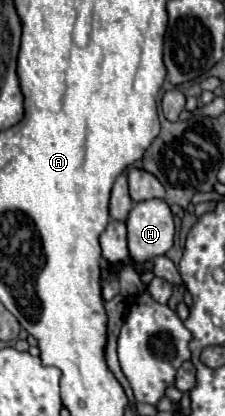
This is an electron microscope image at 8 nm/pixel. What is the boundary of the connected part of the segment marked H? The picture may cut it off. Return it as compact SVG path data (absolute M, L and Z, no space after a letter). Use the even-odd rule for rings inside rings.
M164 199L136 203L126 219L128 249L134 263L164 255L174 241L174 215Z

